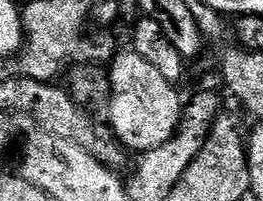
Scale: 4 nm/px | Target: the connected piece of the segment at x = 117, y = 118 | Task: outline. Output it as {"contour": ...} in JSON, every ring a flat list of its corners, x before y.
{"contour":[[133,50,119,51,118,55,111,61,108,71,110,73,110,85,113,96,110,99,110,114,108,122,112,124,111,131,122,145,129,151,136,150,137,153,156,149,164,142,174,136,175,130,182,120,182,109,184,107,183,97,180,98,177,88,170,80,164,78,156,66,151,66,144,58,141,58]]}

